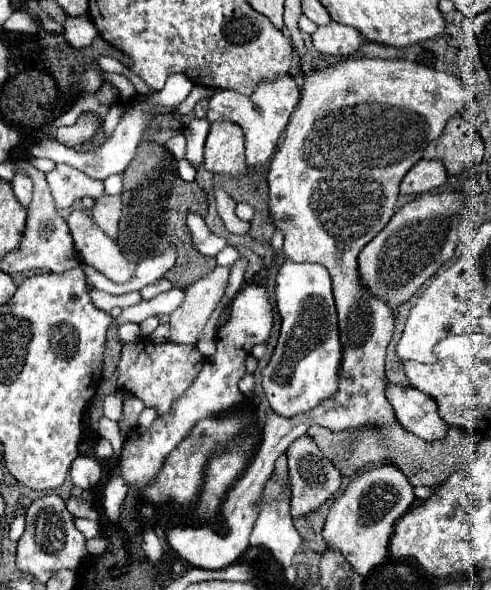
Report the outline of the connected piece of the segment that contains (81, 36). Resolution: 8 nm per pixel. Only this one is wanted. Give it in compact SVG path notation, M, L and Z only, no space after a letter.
M87 16L65 20L65 38L71 47L80 49L89 46L95 36L97 36L97 28Z

